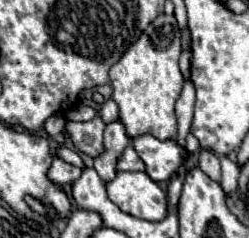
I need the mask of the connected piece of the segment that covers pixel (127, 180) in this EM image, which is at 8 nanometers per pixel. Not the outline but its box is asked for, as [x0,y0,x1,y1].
[107,172,167,220]

